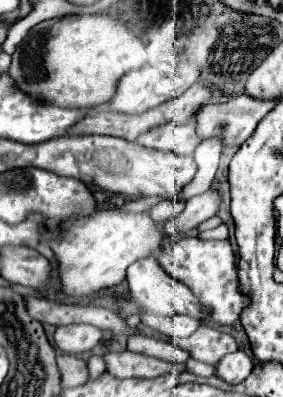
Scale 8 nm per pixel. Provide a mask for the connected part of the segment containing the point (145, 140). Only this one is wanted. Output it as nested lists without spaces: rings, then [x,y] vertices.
[[[164,123],[158,125],[142,135],[138,135],[136,143],[152,149],[162,149],[162,151],[174,151],[176,155],[192,155],[194,149],[200,143],[200,137],[194,131],[194,125],[176,125],[176,123]]]

